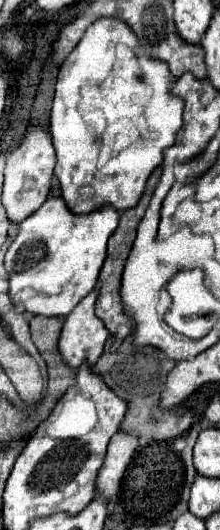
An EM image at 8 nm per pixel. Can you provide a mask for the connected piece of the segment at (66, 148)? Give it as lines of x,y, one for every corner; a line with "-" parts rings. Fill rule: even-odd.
100,18
86,30
86,34
70,52
70,56
66,58
66,62
58,72
52,114
50,114
50,134
56,148
54,174
60,180
62,198
74,214
88,214
102,206
112,206
118,212
136,206
138,198
144,192
148,176
154,172
154,168
162,164
162,150
174,144
176,134
182,128
184,102
170,94
174,78
170,76
168,66
160,60
137,57
134,53
136,47
138,40
134,32
126,26
126,22
118,18
-
82,184
90,184
96,190
96,196
92,200
80,198
78,188

